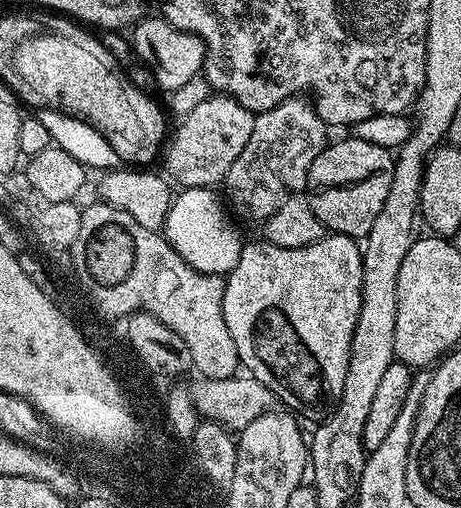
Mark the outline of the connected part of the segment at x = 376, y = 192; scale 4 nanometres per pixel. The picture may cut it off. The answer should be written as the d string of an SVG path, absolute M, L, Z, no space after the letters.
M346 136L342 142L330 141L325 150L315 156L315 164L311 164L306 180L307 197L315 216L319 216L326 231L346 234L354 240L364 239L371 232L371 224L375 224L375 216L379 216L379 211L383 209L387 192L391 192L394 161L394 151L379 148L379 144L367 144L367 140L352 136Z

